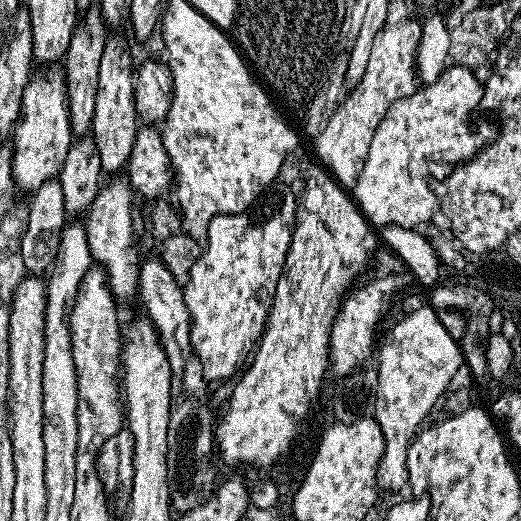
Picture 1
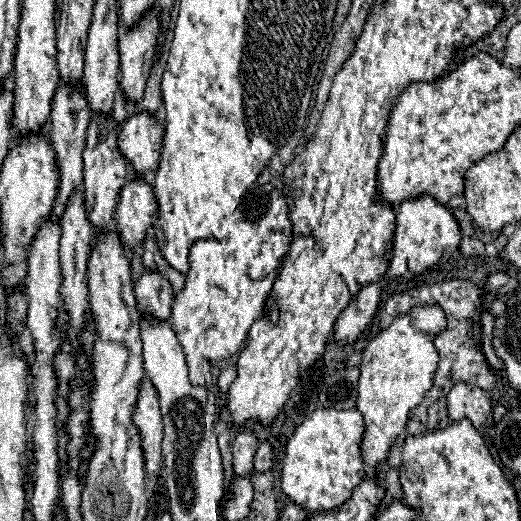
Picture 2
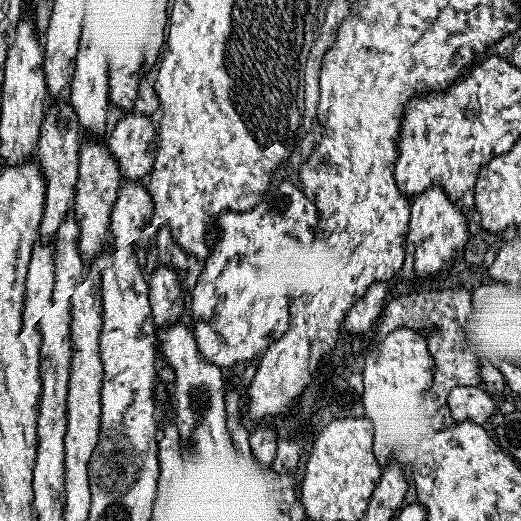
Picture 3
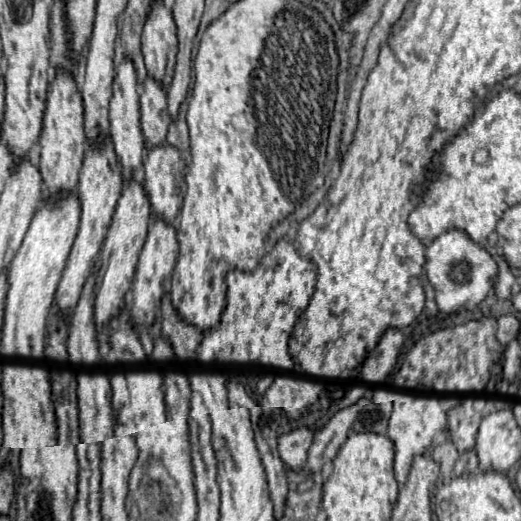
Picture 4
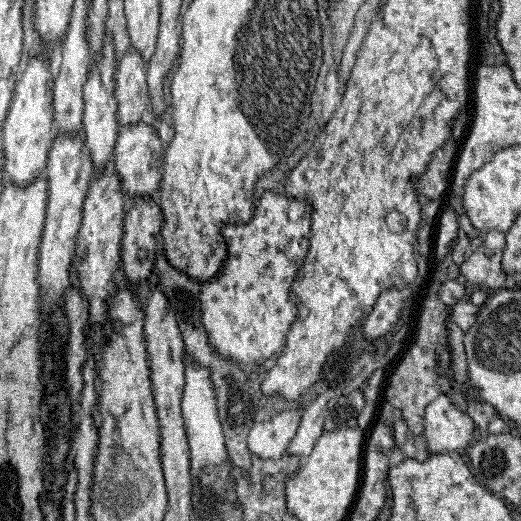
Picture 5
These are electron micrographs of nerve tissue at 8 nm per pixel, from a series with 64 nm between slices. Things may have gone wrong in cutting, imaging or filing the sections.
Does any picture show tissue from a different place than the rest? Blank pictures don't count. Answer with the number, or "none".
none

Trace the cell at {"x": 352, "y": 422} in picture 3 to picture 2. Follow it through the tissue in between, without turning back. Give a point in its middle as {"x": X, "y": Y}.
{"x": 323, "y": 467}

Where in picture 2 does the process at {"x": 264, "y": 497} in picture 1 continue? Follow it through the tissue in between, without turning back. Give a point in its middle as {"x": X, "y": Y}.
{"x": 264, "y": 461}

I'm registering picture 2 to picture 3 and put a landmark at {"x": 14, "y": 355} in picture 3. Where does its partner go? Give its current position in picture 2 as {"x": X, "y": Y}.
{"x": 4, "y": 372}

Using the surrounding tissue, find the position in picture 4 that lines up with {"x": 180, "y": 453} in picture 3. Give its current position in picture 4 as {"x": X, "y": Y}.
{"x": 214, "y": 483}

